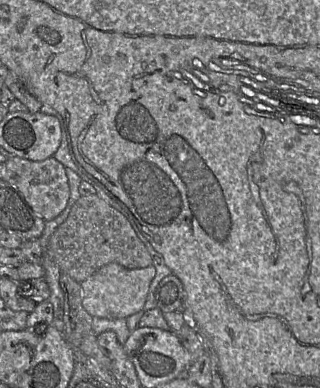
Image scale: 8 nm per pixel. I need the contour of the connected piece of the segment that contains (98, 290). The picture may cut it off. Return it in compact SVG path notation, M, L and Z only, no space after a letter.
M117 263L107 264L80 283L82 306L92 317L126 319L143 308L154 276L153 265L127 269Z

